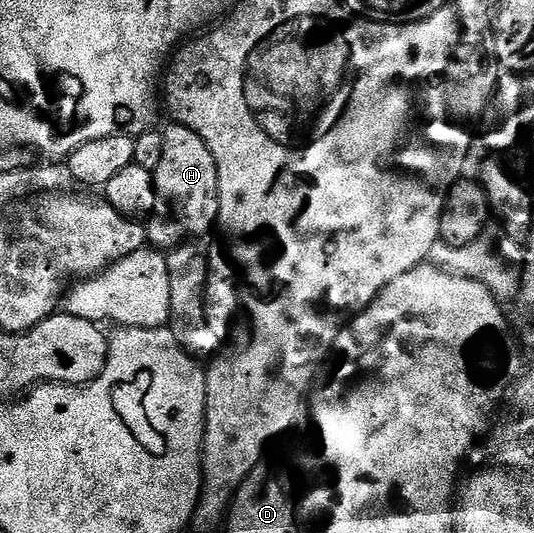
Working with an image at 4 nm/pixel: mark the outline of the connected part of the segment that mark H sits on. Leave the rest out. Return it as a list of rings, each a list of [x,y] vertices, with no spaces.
[[[169,124],[163,130],[165,159],[155,172],[157,199],[147,222],[147,238],[156,249],[169,252],[217,226],[219,216],[219,176],[211,148],[191,128]]]

